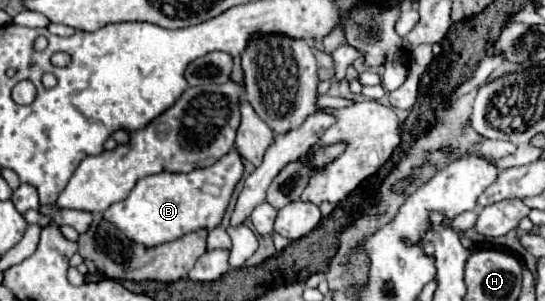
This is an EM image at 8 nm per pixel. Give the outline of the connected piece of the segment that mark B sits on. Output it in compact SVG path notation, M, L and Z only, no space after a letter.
M228 152L216 164L194 170L190 174L160 172L138 180L132 194L122 202L112 204L102 214L102 218L112 222L128 240L140 246L158 246L164 242L172 242L202 228L212 230L220 224L232 198L234 186L242 178L242 172L244 166L238 152Z

